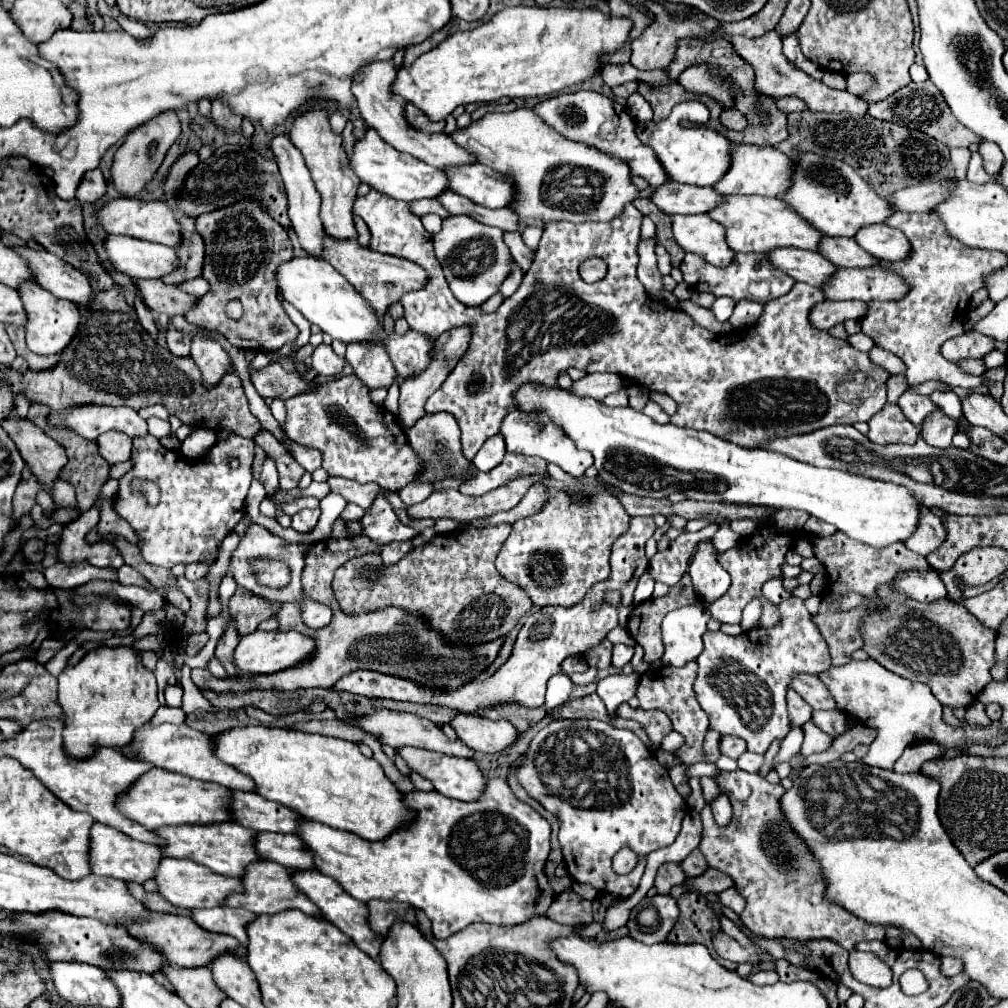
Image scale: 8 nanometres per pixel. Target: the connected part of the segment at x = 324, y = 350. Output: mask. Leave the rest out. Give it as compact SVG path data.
M321 343L311 355L311 369L317 375L325 375L325 377L337 375L337 373L341 373L343 365L345 365L345 359L337 357L335 351L331 349L331 345L325 345L325 343Z

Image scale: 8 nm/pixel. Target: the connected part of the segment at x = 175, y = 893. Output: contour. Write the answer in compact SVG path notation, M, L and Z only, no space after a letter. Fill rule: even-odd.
M163 857L157 865L155 871L155 883L157 883L157 891L177 909L197 909L197 907L217 907L223 903L223 899L233 893L233 891L241 891L241 883L239 879L233 877L225 877L225 875L217 875L213 873L209 867L203 867L199 863L193 861L185 861L185 859L171 859L171 857Z

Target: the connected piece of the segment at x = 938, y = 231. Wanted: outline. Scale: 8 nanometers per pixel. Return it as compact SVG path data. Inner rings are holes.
M893 213L886 224L905 233L911 243L911 253L907 259L895 263L877 259L877 265L901 275L909 291L899 301L867 303L867 313L859 321L863 333L869 335L879 347L895 353L905 361L905 377L909 385L931 379L967 389L983 385L981 377L973 377L947 361L941 355L941 345L947 339L963 333L963 313L967 313L973 291L983 287L985 273L1007 265L1007 255L1003 255L1003 251L981 251L961 245L943 231L943 225L931 213Z

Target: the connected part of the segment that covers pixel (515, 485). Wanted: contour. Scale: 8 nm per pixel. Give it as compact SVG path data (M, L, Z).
M533 475L533 477L521 477L521 479L515 479L507 485L501 485L481 497L467 497L463 495L461 491L457 489L443 489L443 491L433 491L425 501L417 503L417 505L409 505L405 507L407 509L407 515L411 519L423 519L423 517L431 517L431 519L439 519L439 517L445 517L445 519L455 519L457 523L465 525L465 523L471 523L475 519L485 519L485 517L491 517L499 511L509 511L513 509L521 499L523 495L527 493L527 489L533 485L533 481L541 481L545 479L547 475Z

